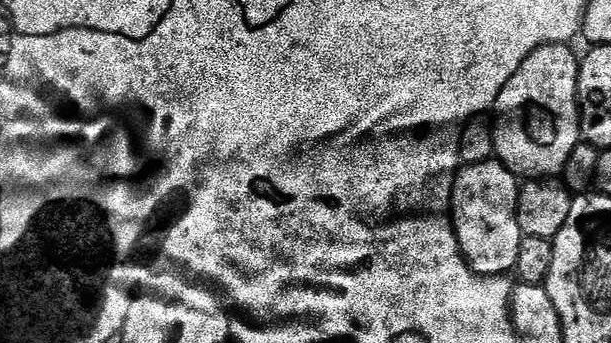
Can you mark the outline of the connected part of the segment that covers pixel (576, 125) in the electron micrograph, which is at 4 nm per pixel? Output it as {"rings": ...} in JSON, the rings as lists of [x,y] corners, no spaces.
{"rings":[[[562,43],[534,49],[518,65],[518,73],[506,81],[506,89],[498,93],[494,108],[496,155],[499,162],[521,176],[552,177],[563,172],[570,153],[582,142],[580,102],[576,100],[580,59],[572,49]]]}

